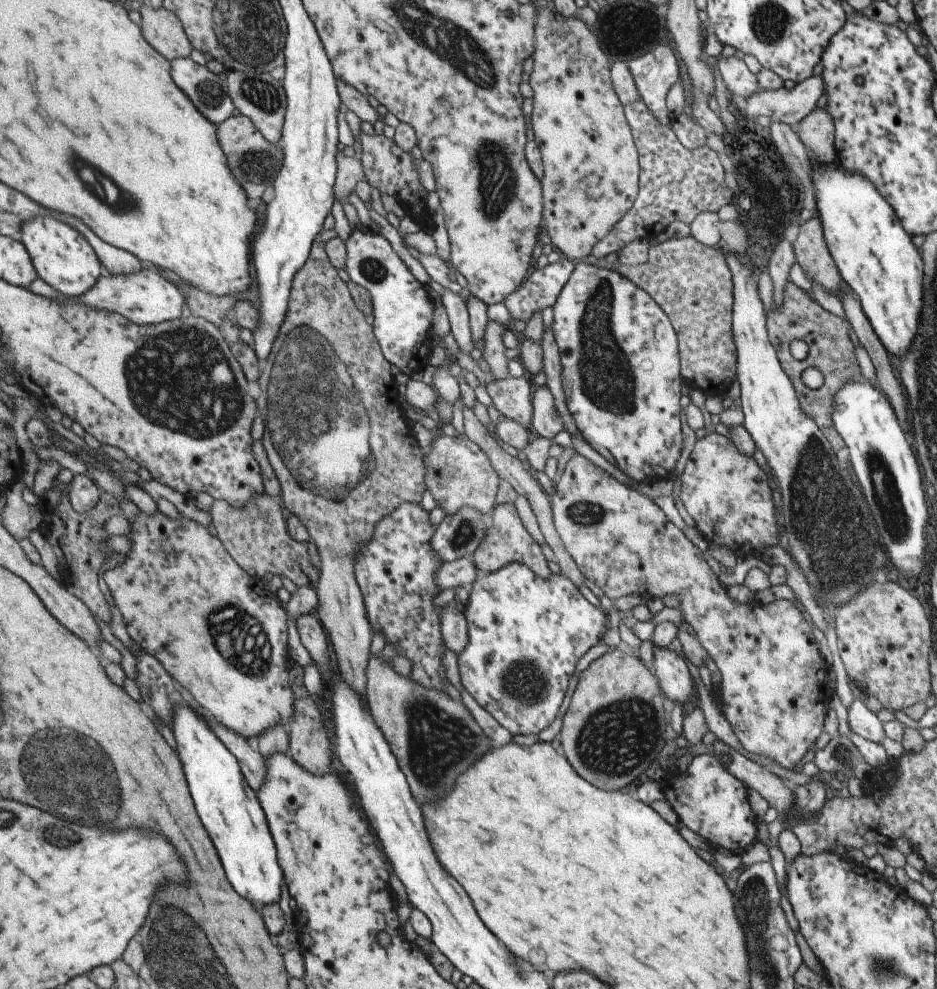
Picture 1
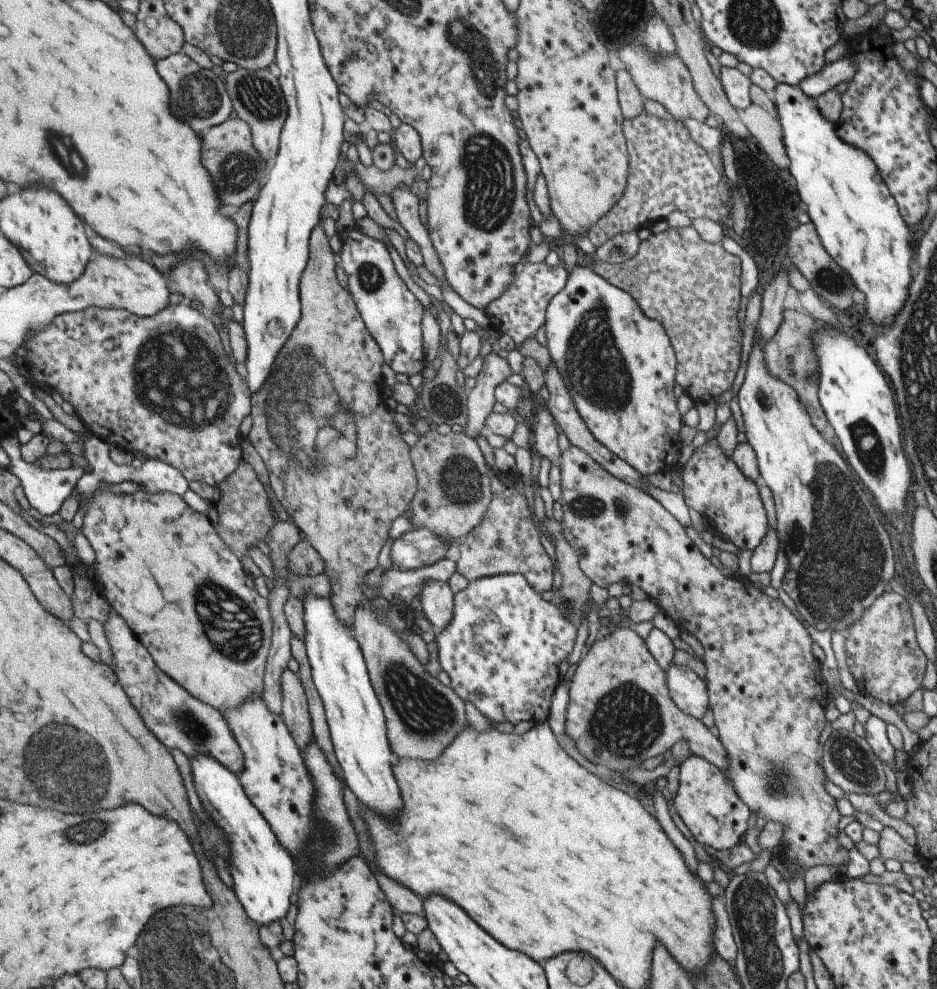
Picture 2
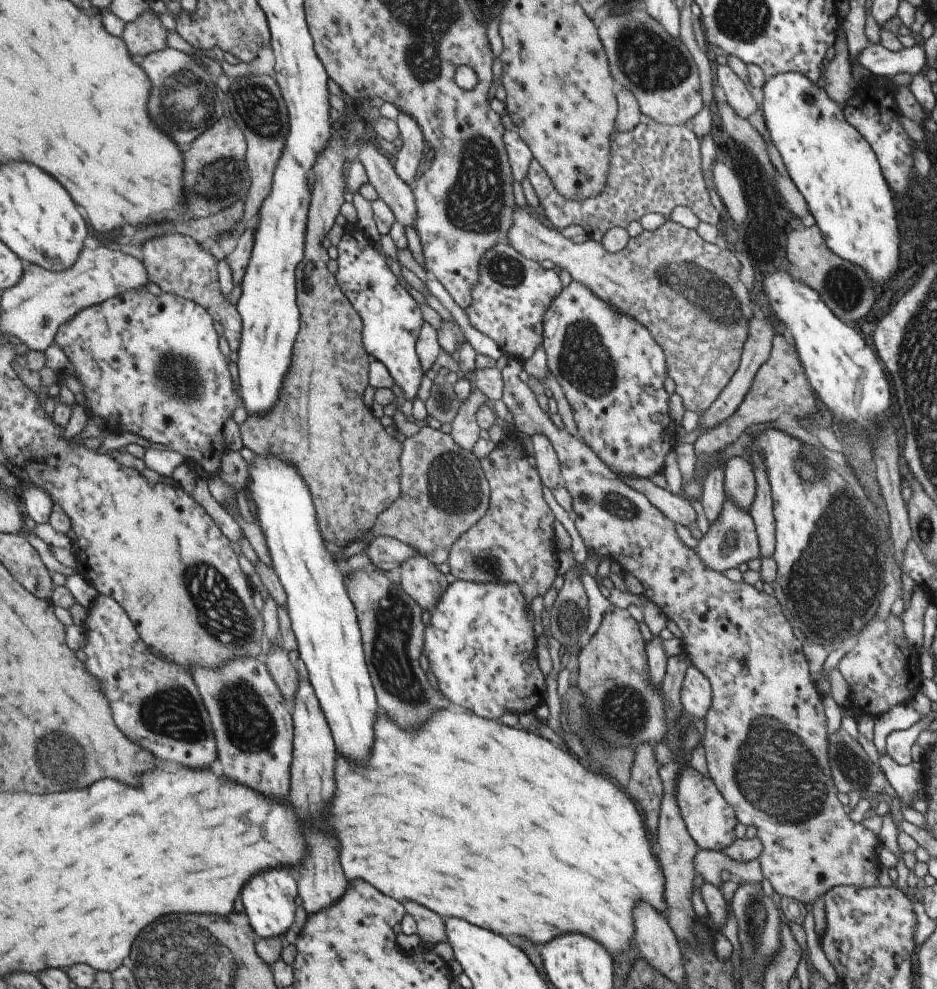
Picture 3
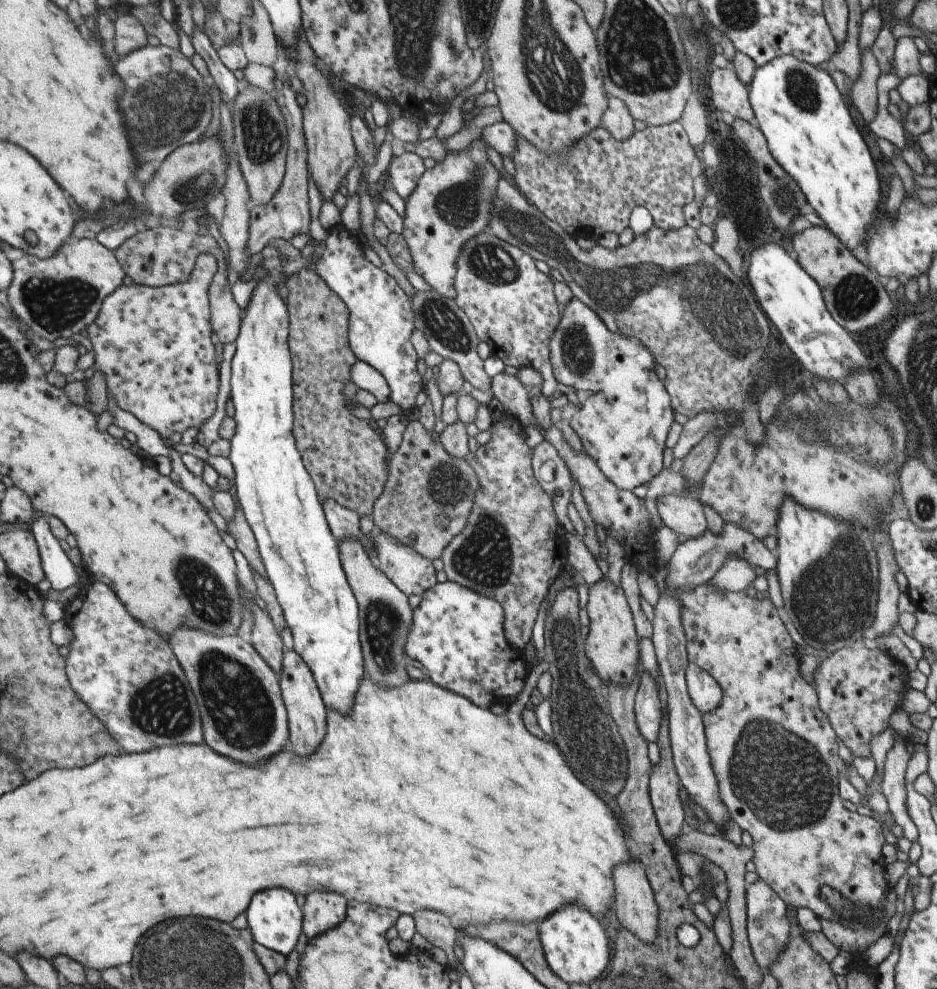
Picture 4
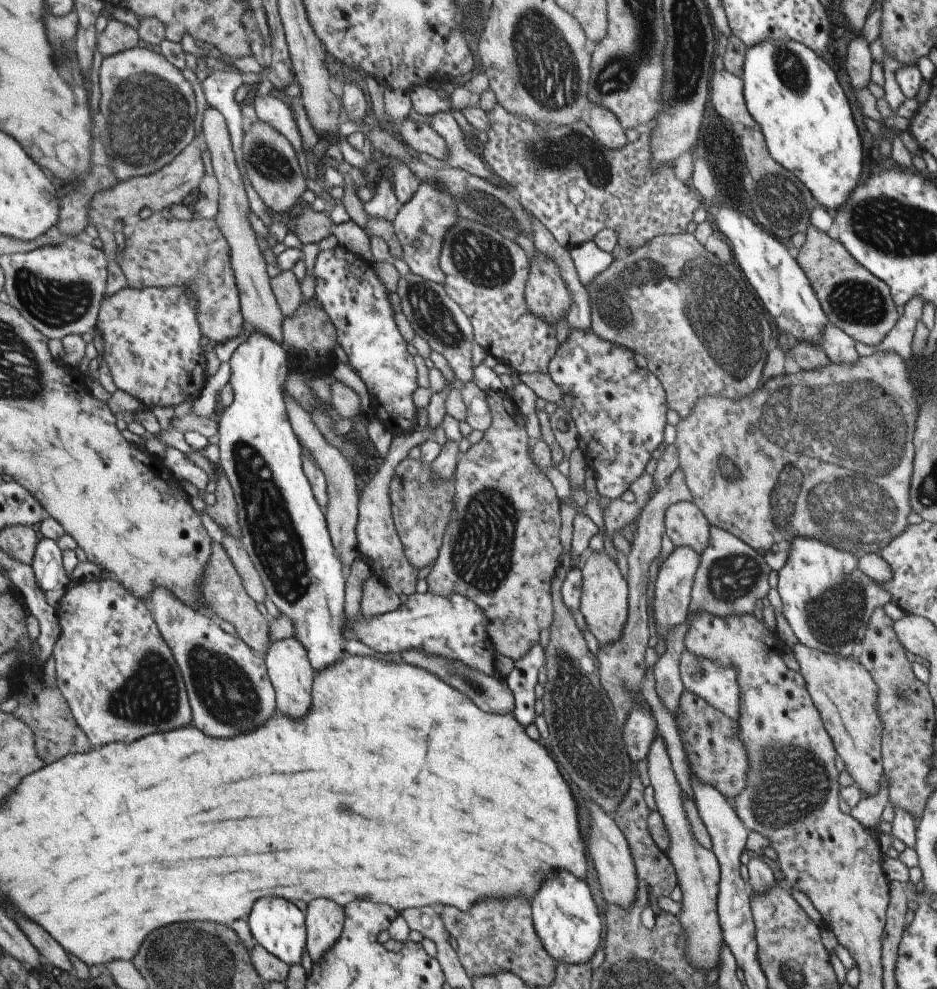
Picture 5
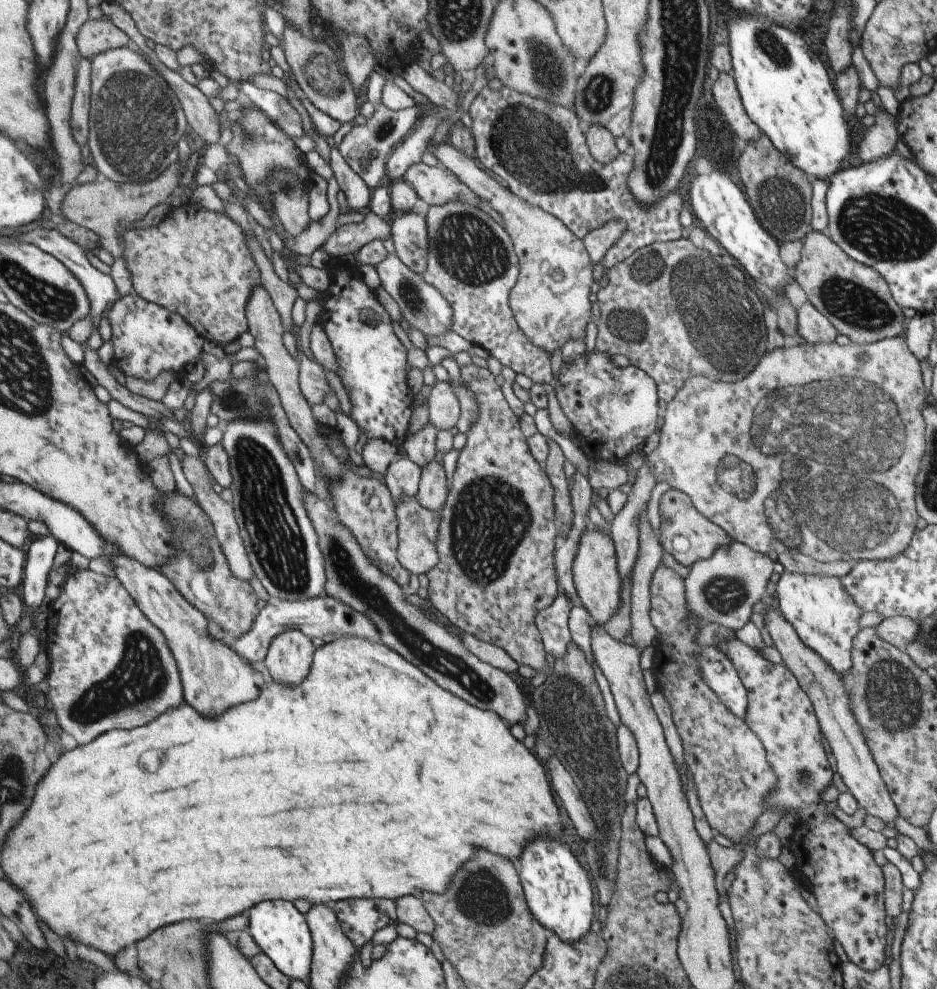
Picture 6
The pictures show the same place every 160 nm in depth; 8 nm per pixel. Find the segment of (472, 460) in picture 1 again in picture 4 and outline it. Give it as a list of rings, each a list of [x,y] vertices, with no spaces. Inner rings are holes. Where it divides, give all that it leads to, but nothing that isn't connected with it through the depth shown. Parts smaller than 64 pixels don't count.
[[[419,421],[408,422],[397,450],[388,458],[387,469],[383,492],[372,508],[374,529],[412,548],[430,561],[440,558],[445,545],[466,525],[474,505],[473,496],[480,487],[475,471],[464,458],[458,459],[447,454],[440,440],[434,439]]]

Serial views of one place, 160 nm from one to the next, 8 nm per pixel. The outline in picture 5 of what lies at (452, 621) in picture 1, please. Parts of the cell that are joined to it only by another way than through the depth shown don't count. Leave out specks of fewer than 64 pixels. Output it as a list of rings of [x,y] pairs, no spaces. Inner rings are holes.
[[[425,426],[420,432],[409,430],[393,433],[389,444],[390,455],[382,463],[372,478],[367,479],[367,484],[358,496],[358,517],[355,525],[356,547],[359,554],[364,554],[371,560],[369,563],[371,574],[375,575],[385,586],[389,587],[397,596],[409,596],[415,592],[418,568],[411,566],[404,555],[401,541],[396,533],[388,501],[388,488],[395,467],[400,460],[407,457],[413,446],[421,444],[428,439],[435,439],[434,430]]]

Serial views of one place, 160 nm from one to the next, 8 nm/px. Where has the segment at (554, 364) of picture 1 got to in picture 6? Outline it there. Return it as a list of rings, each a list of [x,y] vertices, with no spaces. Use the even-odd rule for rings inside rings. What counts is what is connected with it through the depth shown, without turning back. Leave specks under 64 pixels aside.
[[[670,488],[661,496],[658,515],[661,547],[683,566],[691,566],[699,559],[709,558],[718,546],[731,541],[716,524],[699,514],[691,504],[690,498],[677,489]]]

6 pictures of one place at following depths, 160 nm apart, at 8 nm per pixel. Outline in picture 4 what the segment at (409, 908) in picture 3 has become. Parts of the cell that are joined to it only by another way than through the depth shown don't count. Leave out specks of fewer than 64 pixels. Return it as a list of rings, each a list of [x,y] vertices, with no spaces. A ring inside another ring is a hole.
[[[416,910],[411,916],[416,932],[423,936],[429,944],[438,946],[446,954],[446,967],[451,970],[450,966],[458,962],[452,952],[456,944],[456,930],[451,920],[441,913],[428,910]]]

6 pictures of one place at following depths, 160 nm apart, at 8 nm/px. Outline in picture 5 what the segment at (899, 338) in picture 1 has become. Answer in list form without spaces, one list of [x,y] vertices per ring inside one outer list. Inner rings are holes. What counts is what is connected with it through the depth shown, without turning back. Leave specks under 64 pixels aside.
[[[767,41],[747,47],[742,66],[742,95],[747,112],[764,136],[769,156],[793,174],[832,217],[861,182],[863,150],[847,98],[835,73],[811,49],[795,41]]]

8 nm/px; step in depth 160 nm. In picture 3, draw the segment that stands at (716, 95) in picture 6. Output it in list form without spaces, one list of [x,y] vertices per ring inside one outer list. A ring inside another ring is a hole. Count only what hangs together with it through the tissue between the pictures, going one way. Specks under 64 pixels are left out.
[[[717,65],[715,72],[716,81],[719,83],[726,103],[741,118],[747,119],[758,107],[751,99],[743,81],[727,65]]]

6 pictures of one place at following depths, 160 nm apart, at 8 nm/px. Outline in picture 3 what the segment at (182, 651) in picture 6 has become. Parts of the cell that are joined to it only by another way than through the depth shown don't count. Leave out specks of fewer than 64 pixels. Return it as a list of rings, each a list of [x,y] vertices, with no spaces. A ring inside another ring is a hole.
[[[237,657],[218,669],[193,668],[190,675],[207,711],[216,750],[219,750],[219,764],[225,778],[247,786],[249,790],[263,794],[265,798],[285,798],[289,792],[292,759],[291,707],[280,695],[266,671],[266,666],[257,658]]]

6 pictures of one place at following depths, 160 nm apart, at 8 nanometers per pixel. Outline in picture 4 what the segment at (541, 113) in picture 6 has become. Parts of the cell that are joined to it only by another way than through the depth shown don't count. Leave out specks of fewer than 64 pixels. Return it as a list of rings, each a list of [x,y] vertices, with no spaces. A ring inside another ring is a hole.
[[[673,121],[666,125],[647,125],[643,130],[634,130],[629,138],[622,141],[615,140],[607,130],[599,126],[589,134],[586,134],[586,136],[580,139],[571,149],[568,149],[565,155],[551,155],[550,157],[543,155],[542,152],[539,152],[534,146],[531,146],[525,139],[516,135],[516,149],[514,156],[511,158],[516,172],[515,175],[511,177],[511,182],[517,185],[518,190],[521,191],[521,194],[523,194],[529,204],[533,205],[544,217],[557,223],[575,241],[581,237],[597,240],[603,233],[615,233],[618,235],[624,228],[628,227],[628,218],[630,217],[632,208],[635,207],[646,208],[652,216],[652,223],[655,227],[662,228],[664,231],[677,230],[685,225],[681,208],[694,198],[691,180],[693,180],[695,175],[695,158],[694,150],[691,148],[687,135],[678,121]]]

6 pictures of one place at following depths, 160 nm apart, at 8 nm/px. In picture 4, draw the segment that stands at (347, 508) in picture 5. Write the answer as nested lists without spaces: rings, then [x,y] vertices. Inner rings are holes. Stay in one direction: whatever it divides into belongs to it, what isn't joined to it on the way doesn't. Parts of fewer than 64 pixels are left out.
[[[350,537],[338,544],[340,563],[346,576],[347,584],[354,594],[358,604],[358,639],[362,652],[363,668],[368,674],[368,679],[377,686],[385,688],[400,687],[410,680],[405,671],[405,664],[410,661],[406,658],[404,646],[412,623],[412,608],[407,597],[403,594],[370,560],[360,545],[360,542]]]

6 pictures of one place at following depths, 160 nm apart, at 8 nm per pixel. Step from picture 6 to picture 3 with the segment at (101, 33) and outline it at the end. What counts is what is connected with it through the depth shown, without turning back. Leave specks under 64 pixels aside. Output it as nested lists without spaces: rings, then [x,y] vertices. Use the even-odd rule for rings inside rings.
[[[147,10],[135,20],[124,24],[120,38],[131,58],[140,60],[166,47],[165,33],[166,30],[160,25],[157,15]]]

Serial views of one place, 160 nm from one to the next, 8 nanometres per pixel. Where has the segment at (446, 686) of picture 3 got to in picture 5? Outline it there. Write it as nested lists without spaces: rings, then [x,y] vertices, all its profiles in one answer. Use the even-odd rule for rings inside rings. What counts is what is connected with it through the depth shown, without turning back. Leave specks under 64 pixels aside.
[[[425,593],[410,594],[404,604],[390,613],[365,619],[357,614],[355,622],[346,619],[346,628],[352,626],[359,642],[377,652],[419,651],[425,657],[440,657],[451,663],[461,663],[468,669],[491,676],[495,674],[494,660],[497,652],[486,633],[484,612],[459,593],[446,595]]]

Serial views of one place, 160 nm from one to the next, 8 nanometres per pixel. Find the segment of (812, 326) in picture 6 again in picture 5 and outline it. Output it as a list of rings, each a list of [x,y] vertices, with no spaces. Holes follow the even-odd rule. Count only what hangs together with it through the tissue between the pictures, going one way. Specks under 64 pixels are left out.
[[[828,324],[824,328],[819,346],[821,346],[831,363],[852,365],[859,357],[853,343],[854,340],[850,336],[847,336],[839,328]]]

